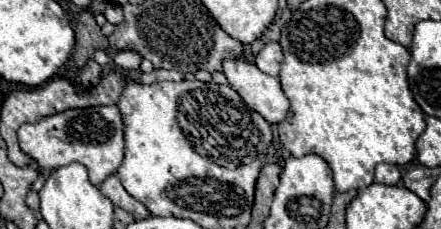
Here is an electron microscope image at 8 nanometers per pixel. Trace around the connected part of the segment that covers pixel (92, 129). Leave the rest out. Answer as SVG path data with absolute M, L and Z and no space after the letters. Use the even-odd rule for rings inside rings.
M101 105L87 109L69 109L55 113L37 123L25 123L17 131L19 147L29 155L39 169L53 171L69 163L81 163L89 169L89 181L99 185L105 177L113 175L123 159L123 125L117 105Z

